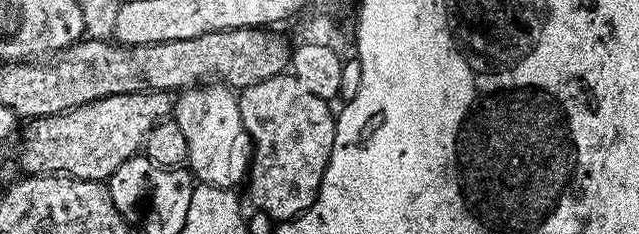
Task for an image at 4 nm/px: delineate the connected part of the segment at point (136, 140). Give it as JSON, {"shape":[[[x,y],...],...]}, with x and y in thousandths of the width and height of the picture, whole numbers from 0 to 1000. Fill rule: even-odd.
{"shape":[[[210,389],[203,406],[177,406],[175,415],[163,415],[150,427],[149,440],[133,440],[124,457],[114,457],[110,474],[100,474],[94,491],[72,491],[67,509],[45,513],[33,547],[31,598],[34,594],[34,650],[28,662],[28,697],[36,714],[41,748],[110,748],[116,765],[150,765],[155,774],[171,769],[175,739],[182,739],[182,722],[188,722],[188,705],[194,705],[194,688],[208,679],[211,662],[224,641],[228,577],[238,547],[254,513],[268,504],[272,470],[274,427],[264,389]]]}

